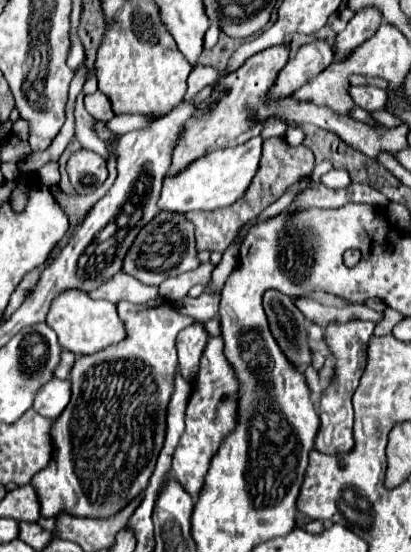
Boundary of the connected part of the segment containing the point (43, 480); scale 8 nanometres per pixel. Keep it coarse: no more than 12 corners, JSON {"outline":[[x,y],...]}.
{"outline":[[117,302],[127,338],[75,358],[45,518],[113,518],[165,442],[175,338],[197,320]]}

